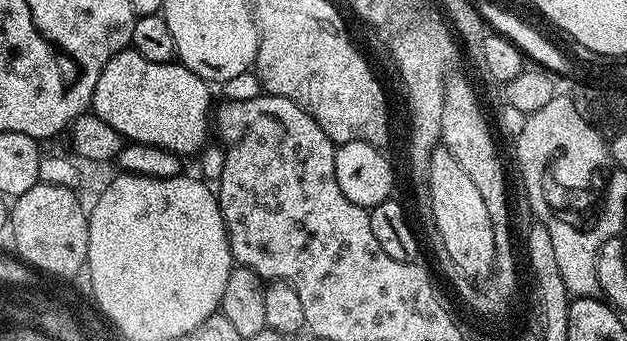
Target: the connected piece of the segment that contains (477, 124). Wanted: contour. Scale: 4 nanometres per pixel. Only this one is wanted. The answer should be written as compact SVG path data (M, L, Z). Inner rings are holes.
M470 81L468 82L451 82L451 90L447 90L447 107L442 109L443 119L441 127L441 142L446 150L449 151L452 156L457 160L457 164L461 164L461 168L465 168L465 172L473 179L473 184L477 184L477 189L480 190L482 198L485 199L485 208L489 208L489 220L493 220L493 236L495 237L495 260L502 267L502 274L507 274L507 270L513 270L511 268L512 262L516 261L517 258L507 258L507 246L511 242L503 242L503 203L509 200L509 193L507 193L507 182L503 179L503 162L499 159L499 150L495 147L496 135L493 133L491 135L491 130L487 127L487 118L483 115L483 110L479 107L479 102L475 99L474 85Z

